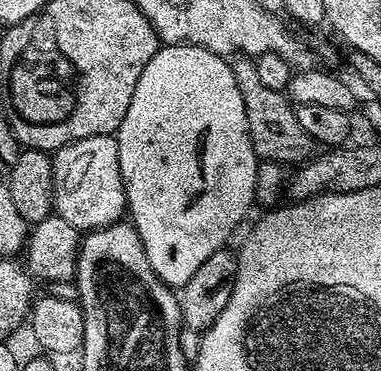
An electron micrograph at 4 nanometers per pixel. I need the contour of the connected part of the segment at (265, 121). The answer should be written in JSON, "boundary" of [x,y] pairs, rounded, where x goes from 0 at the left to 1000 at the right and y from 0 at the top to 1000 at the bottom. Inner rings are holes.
{"boundary":[[[619,159],[606,173],[606,186],[622,210],[622,243],[633,243],[633,275],[643,275],[659,402],[682,434],[719,437],[735,447],[782,447],[814,431],[832,391],[811,372],[811,361],[801,361],[801,350],[790,350],[790,337],[774,315],[774,291],[759,278],[751,256],[688,229],[667,159]]]}

